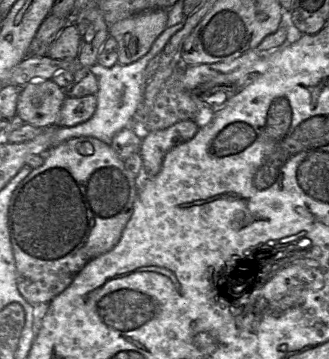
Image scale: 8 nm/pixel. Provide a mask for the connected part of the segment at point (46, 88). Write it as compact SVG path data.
M52 79L37 80L21 88L17 115L27 124L44 129L57 126L65 93Z

